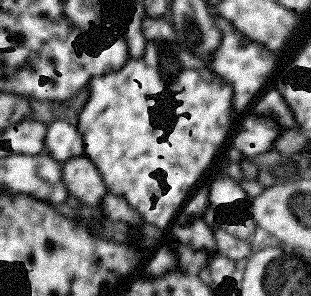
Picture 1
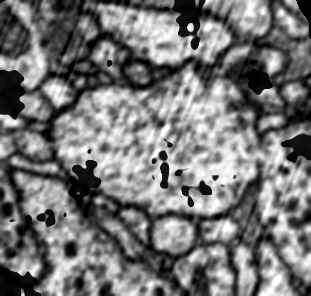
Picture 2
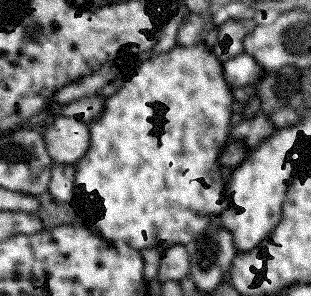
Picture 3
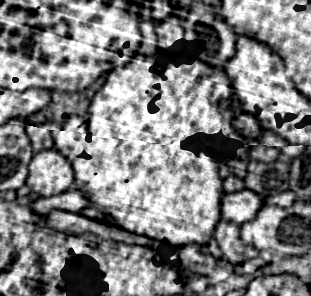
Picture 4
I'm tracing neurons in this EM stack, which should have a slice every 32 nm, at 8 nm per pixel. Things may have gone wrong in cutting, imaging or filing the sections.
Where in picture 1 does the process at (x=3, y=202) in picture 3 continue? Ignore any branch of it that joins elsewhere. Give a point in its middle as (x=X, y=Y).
(x=26, y=138)

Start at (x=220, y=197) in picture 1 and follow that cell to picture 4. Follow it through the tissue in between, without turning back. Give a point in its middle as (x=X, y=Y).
(x=238, y=208)

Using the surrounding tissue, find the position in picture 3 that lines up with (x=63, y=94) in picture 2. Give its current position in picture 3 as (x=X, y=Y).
(x=233, y=75)

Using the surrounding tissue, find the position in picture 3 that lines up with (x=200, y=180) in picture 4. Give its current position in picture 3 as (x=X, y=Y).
(x=213, y=104)

